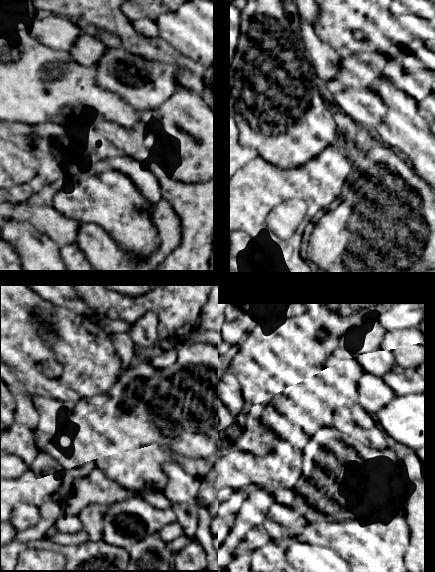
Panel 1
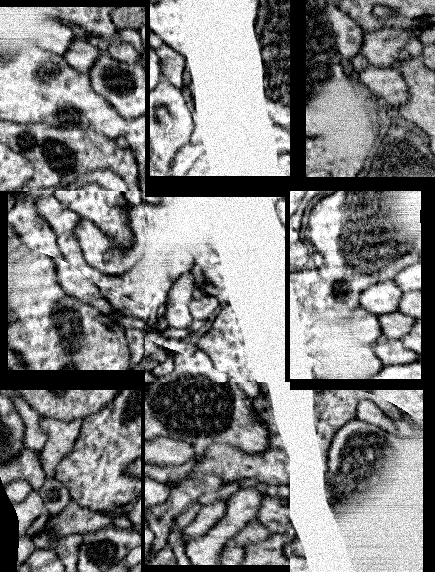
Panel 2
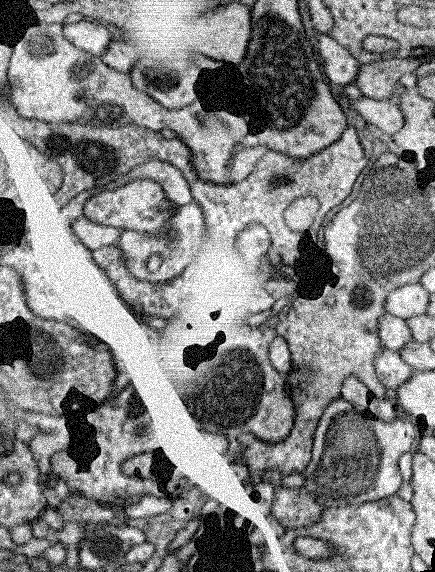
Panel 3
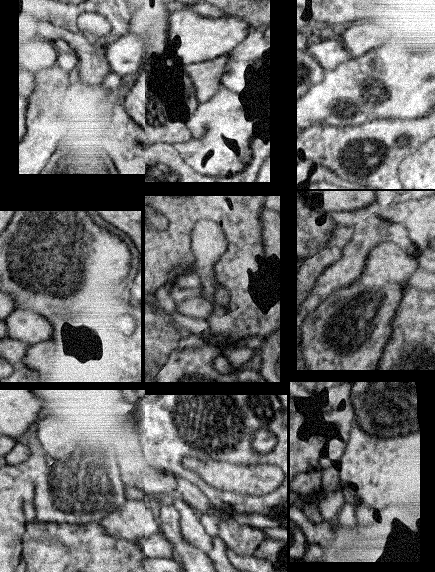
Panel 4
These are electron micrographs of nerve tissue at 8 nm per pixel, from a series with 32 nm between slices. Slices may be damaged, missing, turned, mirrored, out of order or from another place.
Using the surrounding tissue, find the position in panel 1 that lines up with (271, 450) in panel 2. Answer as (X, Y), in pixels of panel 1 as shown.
(281, 454)

